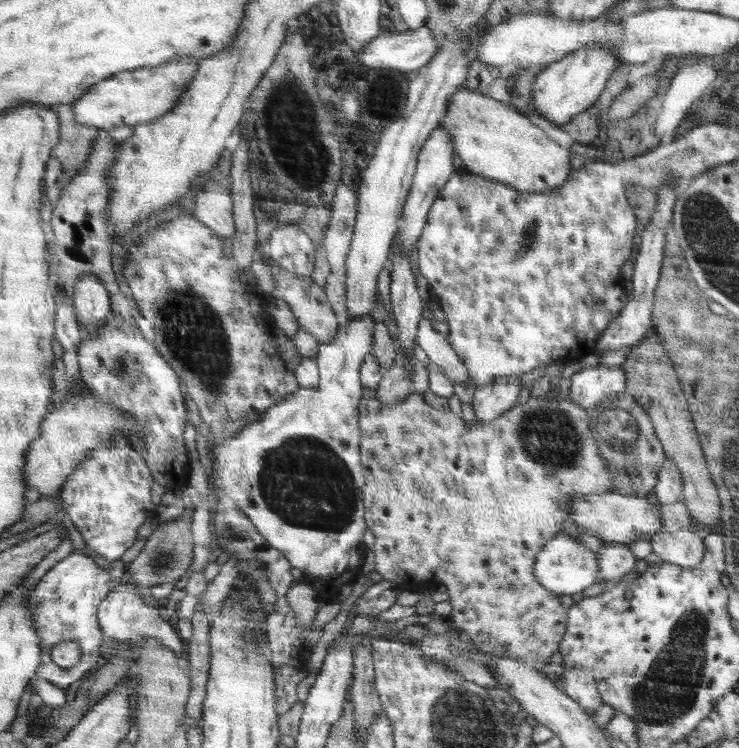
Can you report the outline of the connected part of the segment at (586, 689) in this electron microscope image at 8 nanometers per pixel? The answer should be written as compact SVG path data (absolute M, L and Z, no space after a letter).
M565 669L561 684L564 684L566 694L578 701L582 708L596 710L603 703L601 694L597 689L596 680L590 673Z

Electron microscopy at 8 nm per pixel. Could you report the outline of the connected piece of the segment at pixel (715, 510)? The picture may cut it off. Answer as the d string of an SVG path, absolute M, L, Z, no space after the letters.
M652 331L636 348L632 348L632 352L628 352L626 359L626 362L620 365L620 369L626 371L627 376L625 392L636 398L638 405L646 411L661 442L665 458L669 458L682 473L682 501L687 506L690 516L697 524L706 524L710 533L713 533L714 524L718 522L718 518L721 519L721 500L712 475L706 467L704 453L691 420L689 403L672 368L672 360L668 358L666 349L660 346Z

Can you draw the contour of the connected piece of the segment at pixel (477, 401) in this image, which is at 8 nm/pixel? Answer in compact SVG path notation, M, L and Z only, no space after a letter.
M520 375L498 376L492 384L477 387L472 400L477 422L488 424L504 411L510 410L521 389Z

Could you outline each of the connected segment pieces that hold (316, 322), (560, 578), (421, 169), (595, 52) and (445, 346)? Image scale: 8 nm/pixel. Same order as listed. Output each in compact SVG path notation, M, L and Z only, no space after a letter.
M257 243L255 250L256 253L260 254L263 263L269 266L274 280L276 280L276 289L272 294L276 296L276 298L284 300L284 302L290 306L293 315L298 321L299 327L304 328L308 334L312 334L319 345L330 344L330 342L338 336L342 324L337 318L336 312L333 311L332 305L329 303L329 297L325 291L325 287L317 285L311 280L310 276L298 276L297 274L280 268L269 258L265 245Z
M567 534L553 536L546 543L546 548L537 554L533 572L537 581L550 592L561 594L576 594L582 592L588 586L597 582L600 574L600 565L597 563L597 553L593 549L586 548L584 544Z
M438 126L438 128L430 134L429 138L426 139L418 155L416 174L413 176L413 186L410 187L408 199L404 206L404 214L402 214L398 225L397 239L394 238L393 240L393 242L397 242L397 246L399 246L403 252L411 254L414 244L416 244L422 234L424 225L427 224L427 216L432 203L436 201L438 190L445 185L445 182L452 176L452 173L456 171L452 163L454 155L456 154L449 132L445 130L445 128Z
M598 43L593 47L571 52L556 63L550 63L546 69L538 72L532 87L536 112L557 126L562 125L562 122L568 122L572 116L587 110L592 102L598 100L598 96L604 90L604 84L608 82L618 62L620 59L614 53Z
M422 313L418 323L416 343L428 355L430 361L440 367L444 375L454 384L471 380L472 375L454 352L453 346L432 327L430 319L424 317Z

